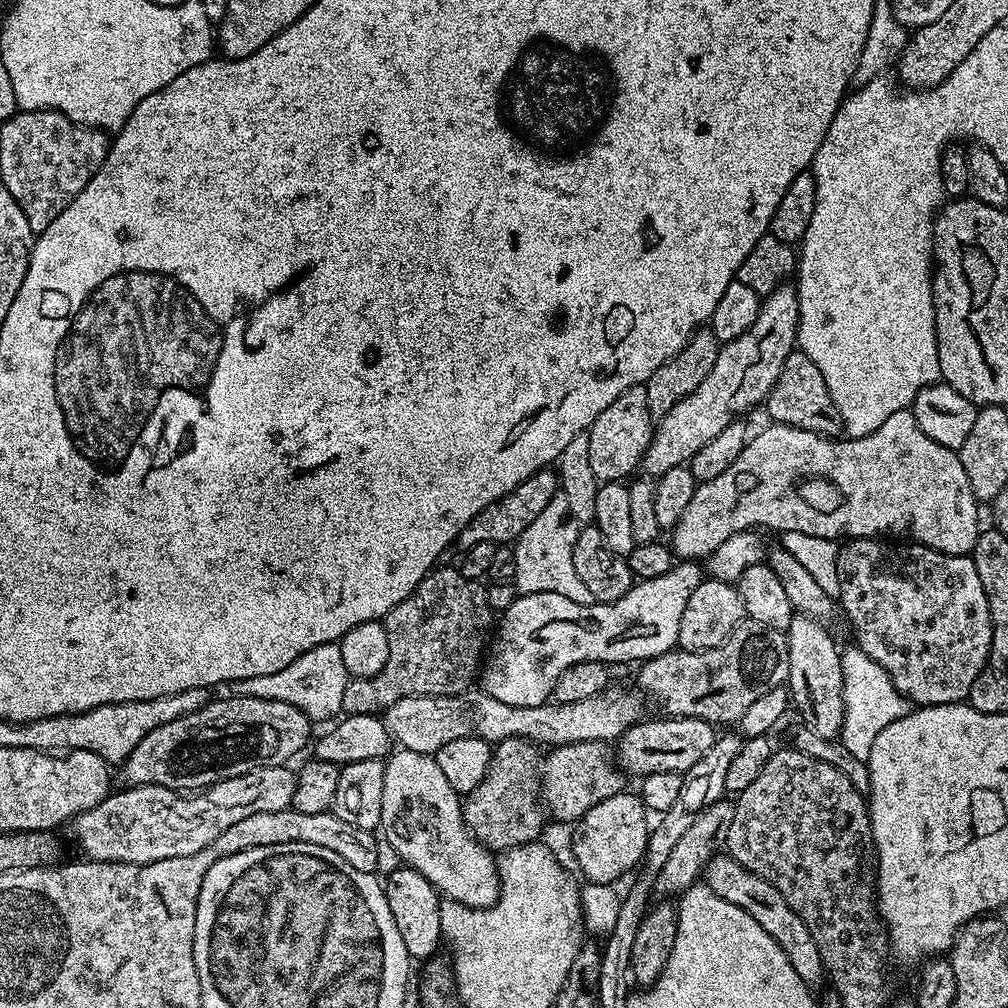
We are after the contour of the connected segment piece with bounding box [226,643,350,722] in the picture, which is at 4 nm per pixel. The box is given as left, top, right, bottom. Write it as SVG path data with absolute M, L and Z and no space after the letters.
M339 643L319 644L306 650L290 666L278 670L278 674L258 674L258 678L230 680L226 685L228 696L245 696L246 698L266 698L286 702L302 710L313 722L328 720L331 716L339 717L342 708L342 694L346 690L350 677L346 662L342 660Z

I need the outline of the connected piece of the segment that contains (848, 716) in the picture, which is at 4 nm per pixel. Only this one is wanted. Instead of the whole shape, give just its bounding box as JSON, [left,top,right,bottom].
[838,647,906,761]

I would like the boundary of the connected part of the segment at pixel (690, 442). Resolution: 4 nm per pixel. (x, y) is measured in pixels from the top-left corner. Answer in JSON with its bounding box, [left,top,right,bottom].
[638,283,800,478]

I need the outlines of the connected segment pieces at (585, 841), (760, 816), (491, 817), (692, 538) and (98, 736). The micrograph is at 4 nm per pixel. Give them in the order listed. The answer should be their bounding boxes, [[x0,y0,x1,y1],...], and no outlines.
[[570,790,650,885],[726,746,878,968],[462,740,540,853],[670,411,982,561],[84,688,209,766]]

